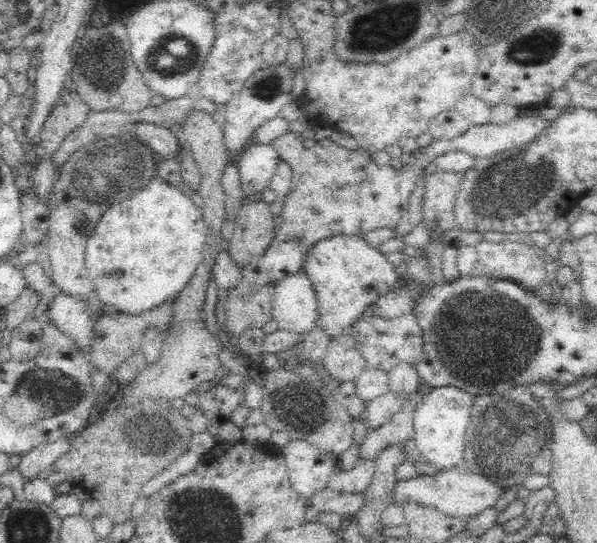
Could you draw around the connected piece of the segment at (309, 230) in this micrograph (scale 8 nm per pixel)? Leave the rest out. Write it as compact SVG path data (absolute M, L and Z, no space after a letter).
M515 116L512 120L510 120L507 123L504 124L483 124L483 125L470 125L467 128L467 131L465 133L462 133L461 135L458 135L457 137L454 137L453 139L436 139L433 140L432 143L430 143L427 147L421 147L419 145L416 146L416 148L410 153L410 164L402 165L400 169L393 168L390 164L379 166L377 163L373 161L371 158L371 153L369 153L367 150L363 148L358 148L357 150L353 149L346 149L345 147L342 147L341 145L338 145L337 143L333 142L331 138L322 139L320 142L315 142L313 147L306 149L302 145L303 138L300 134L287 131L283 135L275 138L274 140L270 141L270 144L276 149L276 152L279 154L279 157L281 160L287 162L289 164L289 167L292 171L292 181L291 181L291 191L287 193L286 196L282 197L283 200L283 207L282 207L282 223L281 227L279 227L279 230L276 231L276 234L274 236L274 239L271 241L271 245L269 245L269 248L263 255L259 256L256 259L253 259L251 263L247 264L242 269L242 278L241 281L239 281L239 284L236 287L233 287L231 290L228 291L226 298L222 299L223 304L225 304L225 317L226 320L226 329L229 331L230 335L233 335L235 337L239 337L240 335L243 335L243 331L247 328L255 327L255 328L263 328L272 318L272 294L274 293L274 287L275 284L281 280L283 280L285 277L290 276L291 274L295 274L298 272L302 272L304 270L304 264L306 260L307 253L312 249L311 246L315 246L316 243L319 243L319 241L328 239L329 237L339 236L340 234L343 234L345 236L356 236L359 238L363 238L365 236L365 233L367 231L373 231L375 229L379 228L394 228L401 219L403 219L403 215L405 211L407 211L407 208L410 206L409 201L410 198L415 193L415 185L417 185L417 181L419 181L419 177L423 175L423 171L427 165L429 165L430 162L433 162L436 157L443 156L448 154L449 152L465 152L469 155L472 155L474 158L478 157L491 157L492 155L495 155L496 153L499 153L500 151L516 148L519 146L522 146L523 144L531 143L549 124L551 121L545 121L544 119L541 119L540 117L521 117L521 116Z

